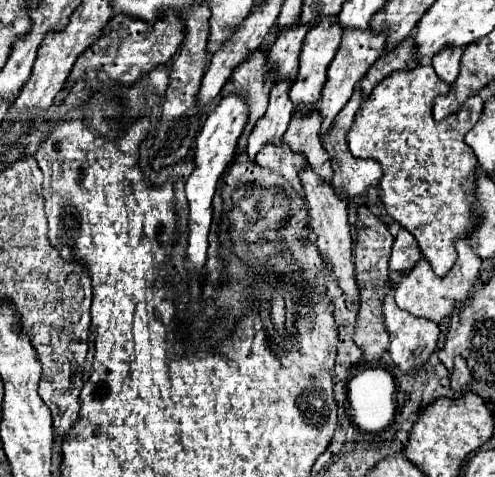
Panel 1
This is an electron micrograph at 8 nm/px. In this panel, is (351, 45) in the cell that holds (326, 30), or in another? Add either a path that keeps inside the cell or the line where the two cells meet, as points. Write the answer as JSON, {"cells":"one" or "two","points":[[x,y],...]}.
{"cells":"two","points":[[317,109],[327,80],[328,66],[330,66],[330,62],[333,62],[334,56],[336,56],[336,52],[340,48],[341,35],[344,32]]}

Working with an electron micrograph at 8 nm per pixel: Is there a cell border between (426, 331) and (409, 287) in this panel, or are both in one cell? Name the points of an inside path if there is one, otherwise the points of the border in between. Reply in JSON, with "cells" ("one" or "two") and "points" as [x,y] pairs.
{"cells":"two","points":[[392,291],[398,308],[414,316],[427,318],[439,325]]}

